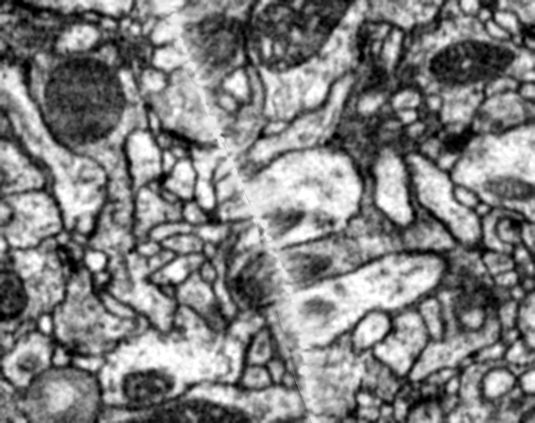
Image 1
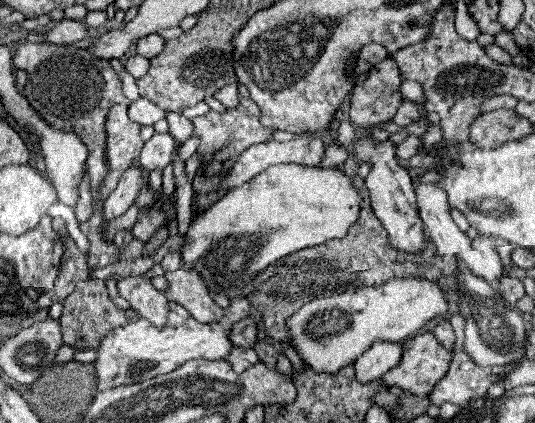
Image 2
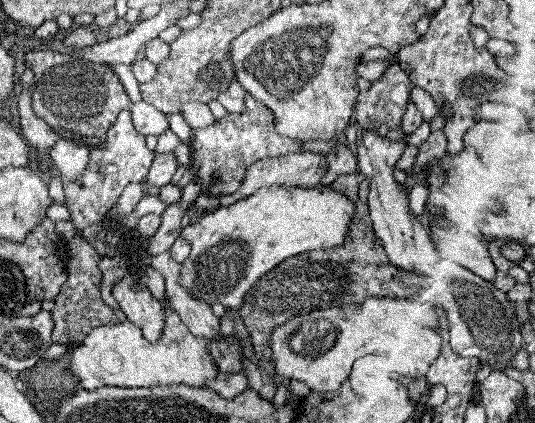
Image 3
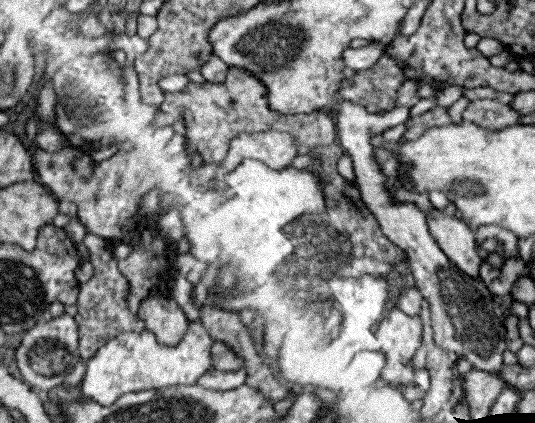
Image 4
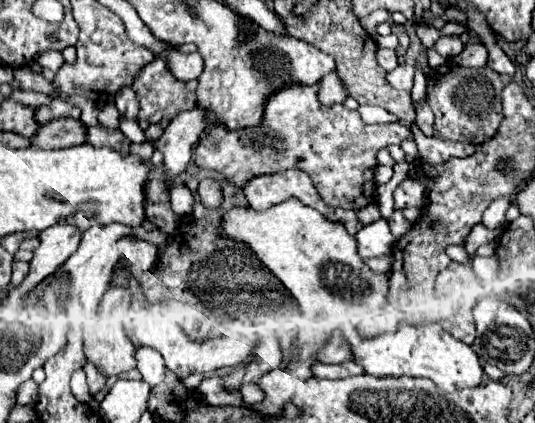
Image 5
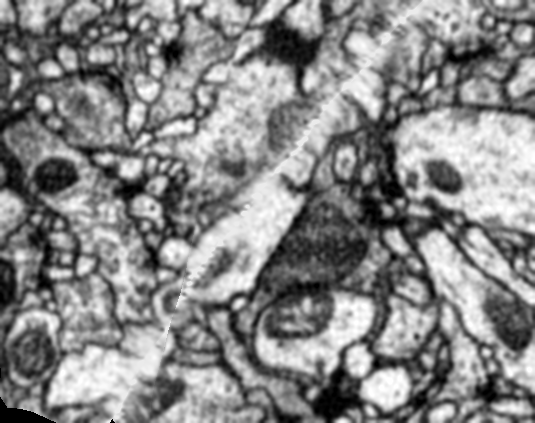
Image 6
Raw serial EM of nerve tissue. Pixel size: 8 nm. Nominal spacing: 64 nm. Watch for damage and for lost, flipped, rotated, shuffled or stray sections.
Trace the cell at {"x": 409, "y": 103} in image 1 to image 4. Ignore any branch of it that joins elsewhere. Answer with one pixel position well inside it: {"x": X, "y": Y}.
{"x": 407, "y": 98}

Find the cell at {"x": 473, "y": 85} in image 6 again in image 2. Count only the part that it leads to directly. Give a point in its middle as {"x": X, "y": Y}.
{"x": 492, "y": 130}

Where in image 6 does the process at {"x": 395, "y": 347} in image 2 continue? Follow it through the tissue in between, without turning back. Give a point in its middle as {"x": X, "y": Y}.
{"x": 358, "y": 362}

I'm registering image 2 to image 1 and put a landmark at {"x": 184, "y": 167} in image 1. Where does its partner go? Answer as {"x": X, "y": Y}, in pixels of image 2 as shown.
{"x": 163, "y": 137}

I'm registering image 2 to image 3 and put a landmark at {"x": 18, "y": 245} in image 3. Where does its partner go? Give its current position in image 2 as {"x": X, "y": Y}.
{"x": 13, "y": 240}

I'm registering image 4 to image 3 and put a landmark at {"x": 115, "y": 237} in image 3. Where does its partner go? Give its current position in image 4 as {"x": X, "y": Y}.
{"x": 135, "y": 242}

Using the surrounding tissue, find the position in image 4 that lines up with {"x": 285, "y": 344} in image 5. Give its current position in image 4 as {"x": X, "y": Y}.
{"x": 266, "y": 351}

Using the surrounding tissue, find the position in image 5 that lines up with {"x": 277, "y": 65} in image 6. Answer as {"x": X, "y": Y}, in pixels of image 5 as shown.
{"x": 273, "y": 82}

